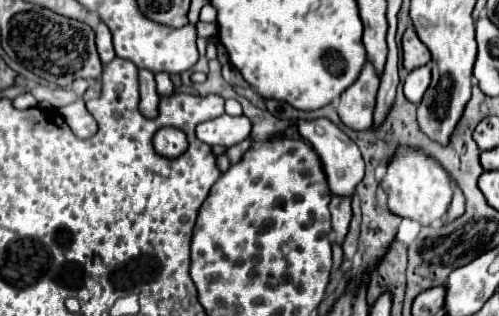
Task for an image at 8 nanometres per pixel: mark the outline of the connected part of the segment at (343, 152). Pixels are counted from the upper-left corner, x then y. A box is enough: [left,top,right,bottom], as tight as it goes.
[299,118,365,198]

